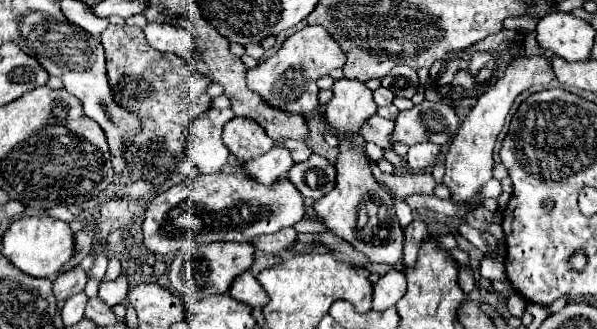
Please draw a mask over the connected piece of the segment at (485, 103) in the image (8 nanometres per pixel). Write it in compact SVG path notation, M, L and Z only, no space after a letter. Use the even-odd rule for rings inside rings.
M513 46L511 50L515 54L513 66L509 66L509 70L505 72L505 76L501 80L497 80L495 86L491 86L479 100L477 104L471 108L471 112L467 114L467 118L461 122L449 152L445 154L445 176L443 176L443 184L449 188L451 192L451 200L453 202L461 202L461 204L469 204L473 210L481 206L481 188L493 178L493 146L497 142L497 136L505 124L505 116L513 104L513 100L527 88L531 88L533 84L541 84L541 86L549 86L549 82L555 78L551 68L549 68L549 60L545 56L537 56L537 58L527 58L527 56L519 56L517 46Z

